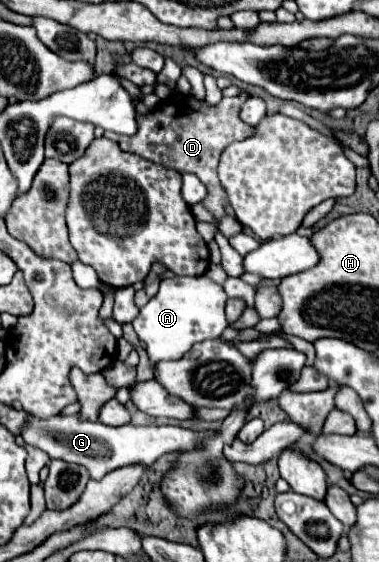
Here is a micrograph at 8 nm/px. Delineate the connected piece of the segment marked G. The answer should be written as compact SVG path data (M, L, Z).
M27 414L27 422L21 428L21 436L25 444L43 450L49 458L57 458L63 462L71 462L77 466L87 468L91 480L101 480L111 470L123 468L123 466L135 466L145 464L151 466L159 456L169 452L181 452L191 450L201 442L201 438L209 438L213 434L211 430L205 432L193 432L177 426L107 426L101 422L89 422L83 420L79 414L55 414L51 418L39 418L35 414Z

